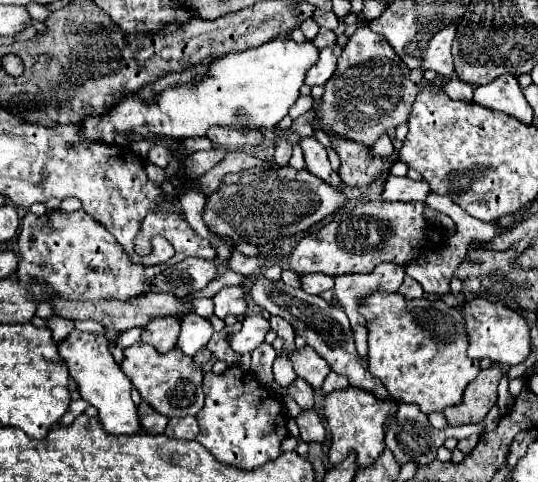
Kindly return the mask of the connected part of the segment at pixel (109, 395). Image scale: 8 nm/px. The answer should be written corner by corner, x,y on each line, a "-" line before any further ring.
72,331
60,343
60,357
66,361
66,365
70,369
70,377
76,379
82,399
98,409
98,417
102,419
102,425
108,433
112,433
112,435
142,433
138,409
130,399
132,383
122,373
120,365
112,357
112,353
108,351
108,339
104,333

